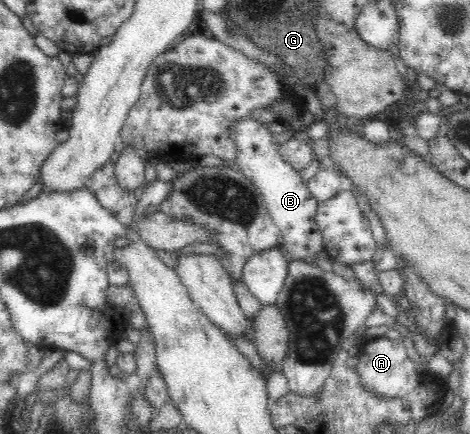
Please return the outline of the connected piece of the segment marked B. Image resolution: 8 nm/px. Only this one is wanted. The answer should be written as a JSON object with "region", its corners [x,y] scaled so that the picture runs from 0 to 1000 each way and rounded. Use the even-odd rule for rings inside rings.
{"region":[[[543,258],[523,265],[523,274],[502,274],[485,293],[485,304],[502,339],[498,373],[511,396],[532,412],[557,447],[570,495],[591,521],[594,569],[602,576],[606,594],[613,601],[634,599],[672,613],[677,588],[694,588],[694,578],[668,498],[679,463],[662,447],[653,419],[643,417],[636,394],[600,362],[594,336],[583,325],[583,306],[574,304],[562,276],[545,272]]]}

